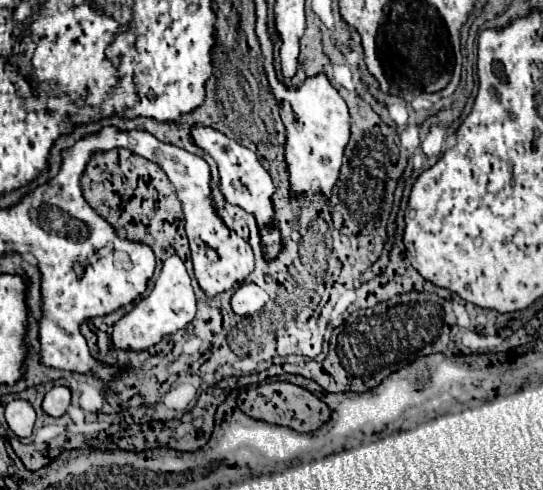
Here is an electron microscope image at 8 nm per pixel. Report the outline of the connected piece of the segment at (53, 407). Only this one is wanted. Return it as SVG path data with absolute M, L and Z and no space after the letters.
M54 386L52 390L46 392L42 408L50 416L64 416L70 406L70 398L72 398L72 394L66 386Z

